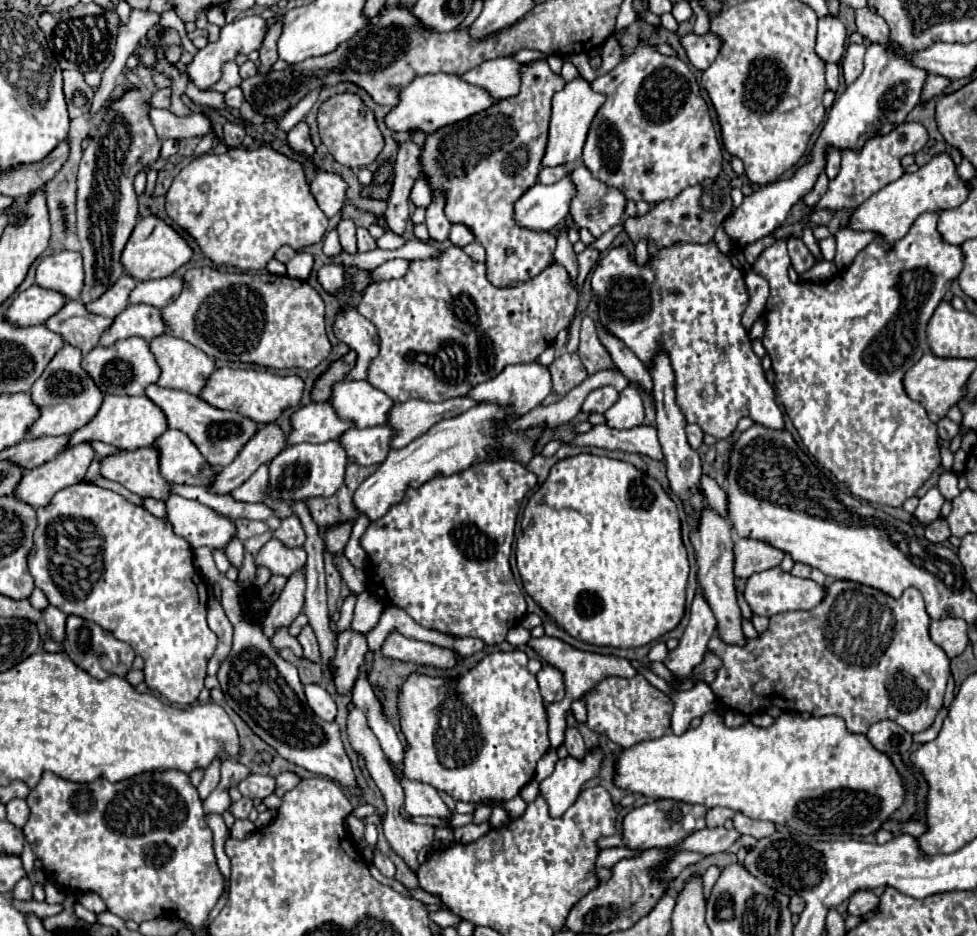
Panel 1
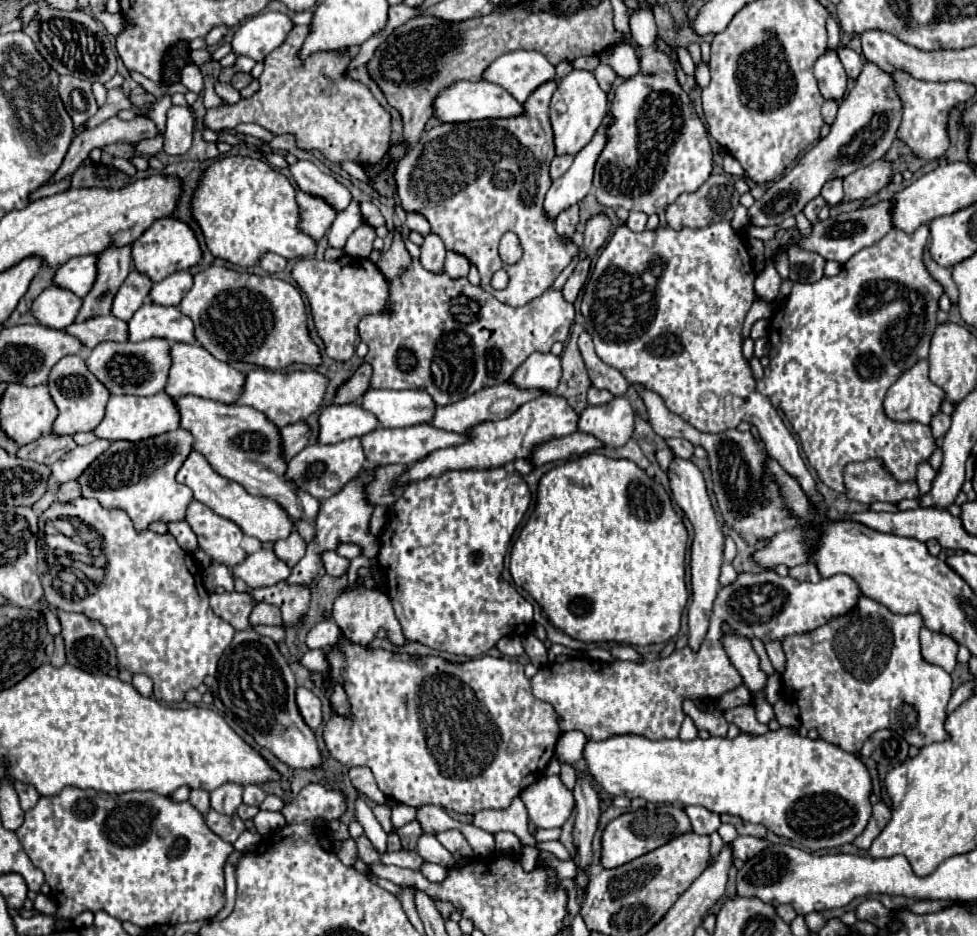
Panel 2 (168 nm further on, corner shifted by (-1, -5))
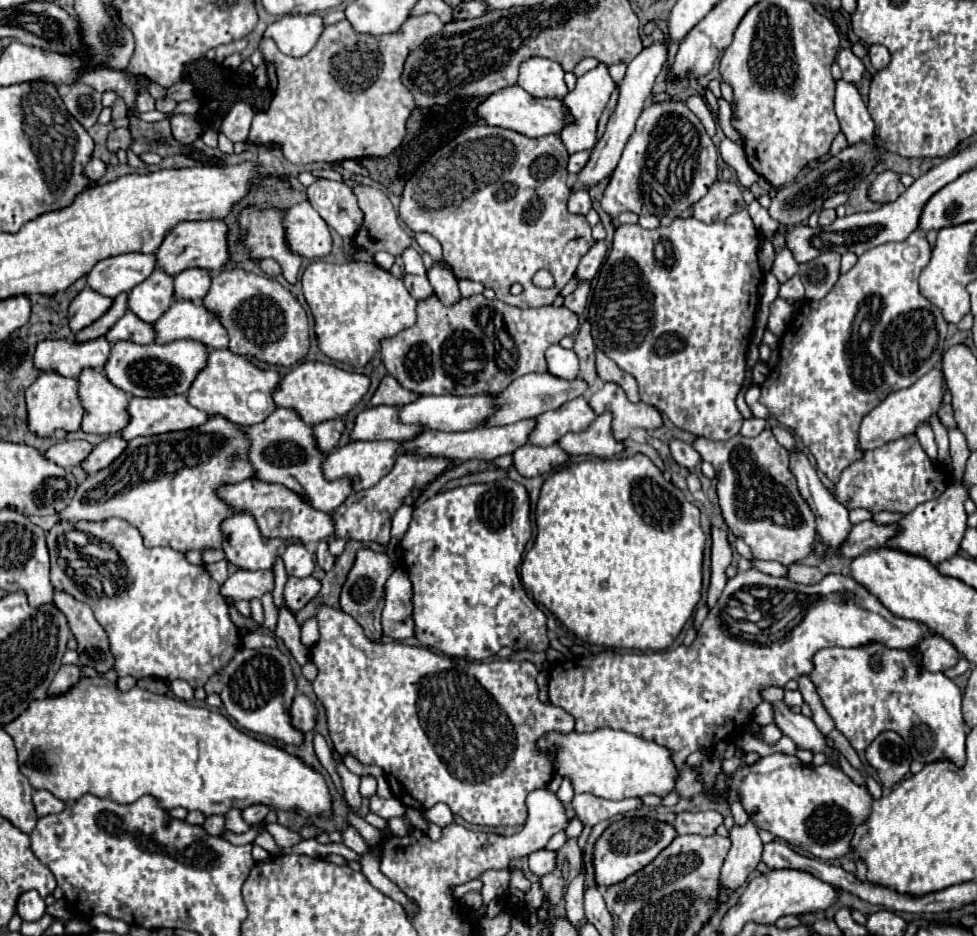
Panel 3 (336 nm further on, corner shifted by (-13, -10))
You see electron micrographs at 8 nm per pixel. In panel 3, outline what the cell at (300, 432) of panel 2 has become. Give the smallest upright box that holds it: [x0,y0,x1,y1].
[313,418,345,452]

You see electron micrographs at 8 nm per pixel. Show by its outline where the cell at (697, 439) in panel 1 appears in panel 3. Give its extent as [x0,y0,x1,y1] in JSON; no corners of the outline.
[669,438,701,470]

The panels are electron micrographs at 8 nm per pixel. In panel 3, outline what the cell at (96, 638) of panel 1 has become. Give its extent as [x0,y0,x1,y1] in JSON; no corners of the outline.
[53,590,113,672]

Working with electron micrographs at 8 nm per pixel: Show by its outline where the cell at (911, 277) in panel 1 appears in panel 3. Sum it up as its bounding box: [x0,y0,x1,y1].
[759,228,947,482]

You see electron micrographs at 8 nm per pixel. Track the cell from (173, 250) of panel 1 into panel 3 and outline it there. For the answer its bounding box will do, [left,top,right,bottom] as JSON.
[157,220,229,276]

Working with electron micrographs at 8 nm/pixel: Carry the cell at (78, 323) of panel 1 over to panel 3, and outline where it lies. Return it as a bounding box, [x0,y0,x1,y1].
[105,310,155,344]

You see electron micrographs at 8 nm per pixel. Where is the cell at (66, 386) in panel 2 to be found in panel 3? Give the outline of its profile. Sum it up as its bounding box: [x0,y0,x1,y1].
[79,368,129,436]

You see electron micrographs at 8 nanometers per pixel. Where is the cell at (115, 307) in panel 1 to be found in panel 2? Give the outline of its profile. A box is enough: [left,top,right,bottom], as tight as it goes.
[111,271,153,321]

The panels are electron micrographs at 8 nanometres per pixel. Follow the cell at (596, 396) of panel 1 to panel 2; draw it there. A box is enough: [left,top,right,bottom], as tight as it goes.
[587,387,613,405]

